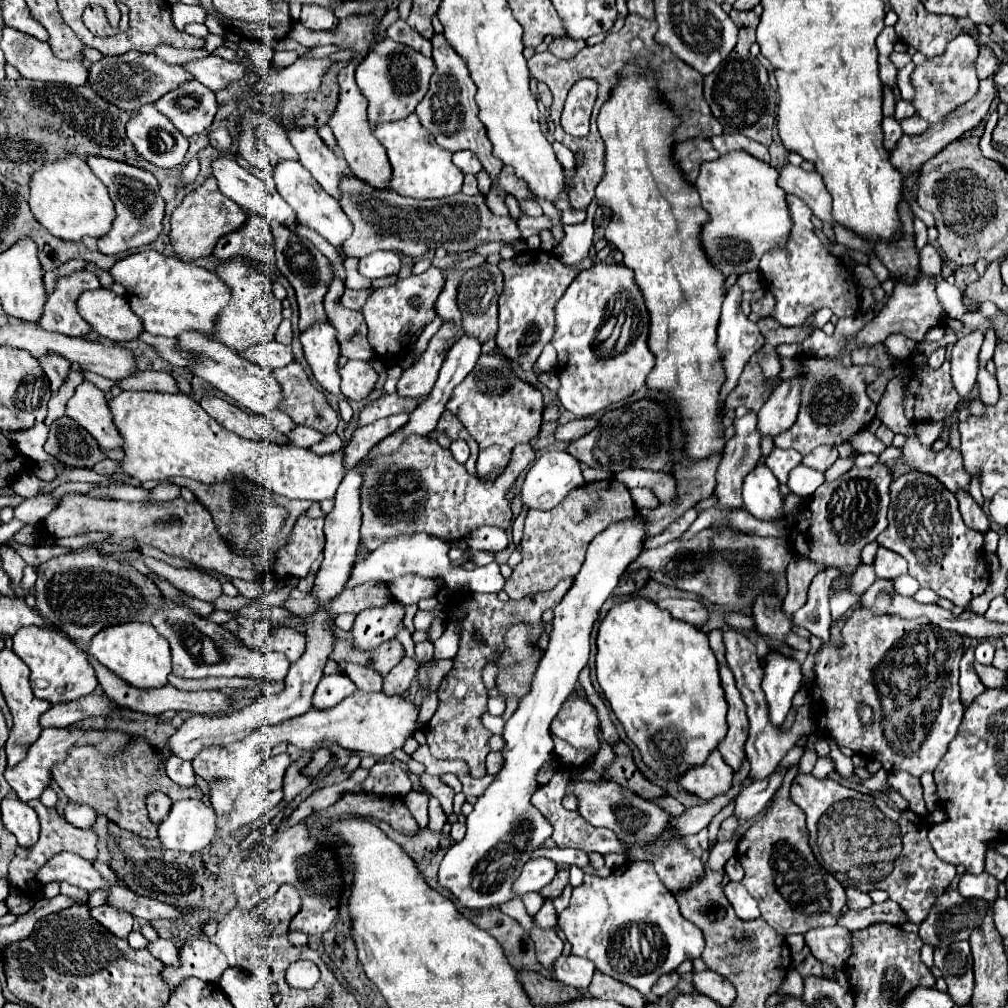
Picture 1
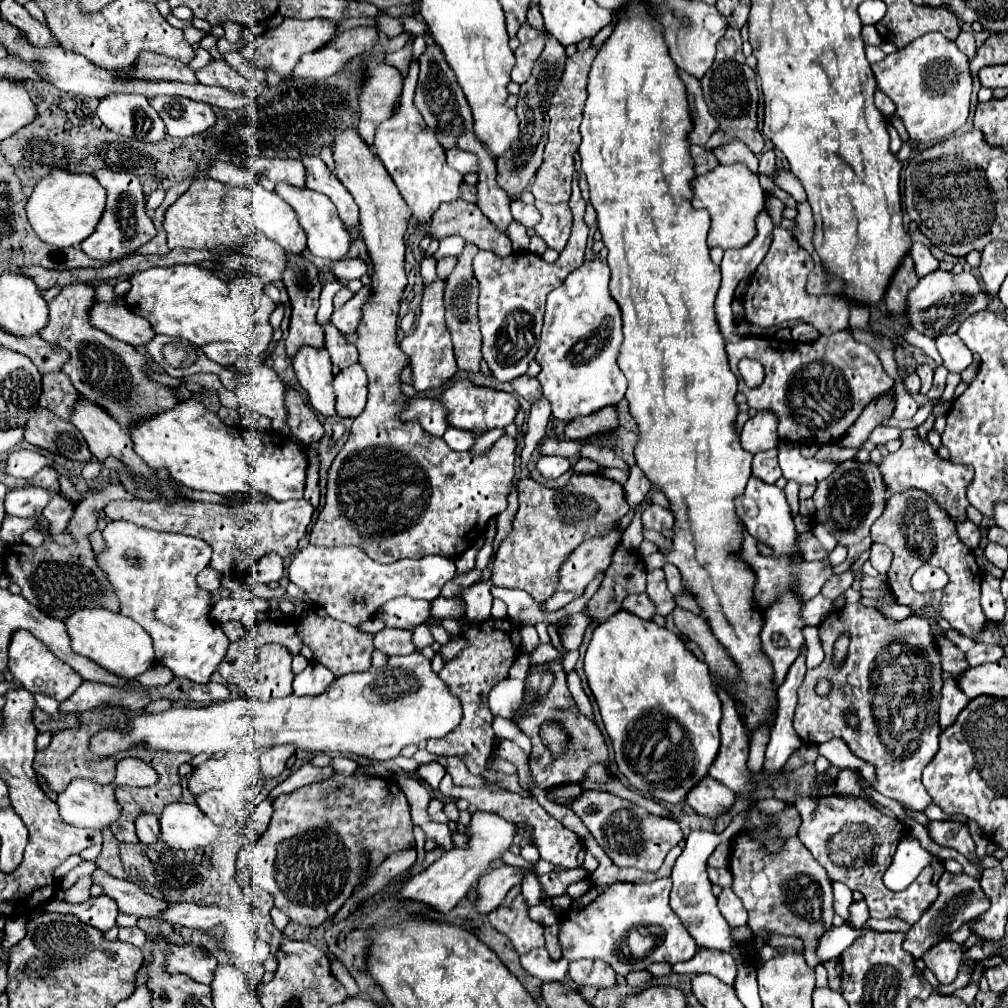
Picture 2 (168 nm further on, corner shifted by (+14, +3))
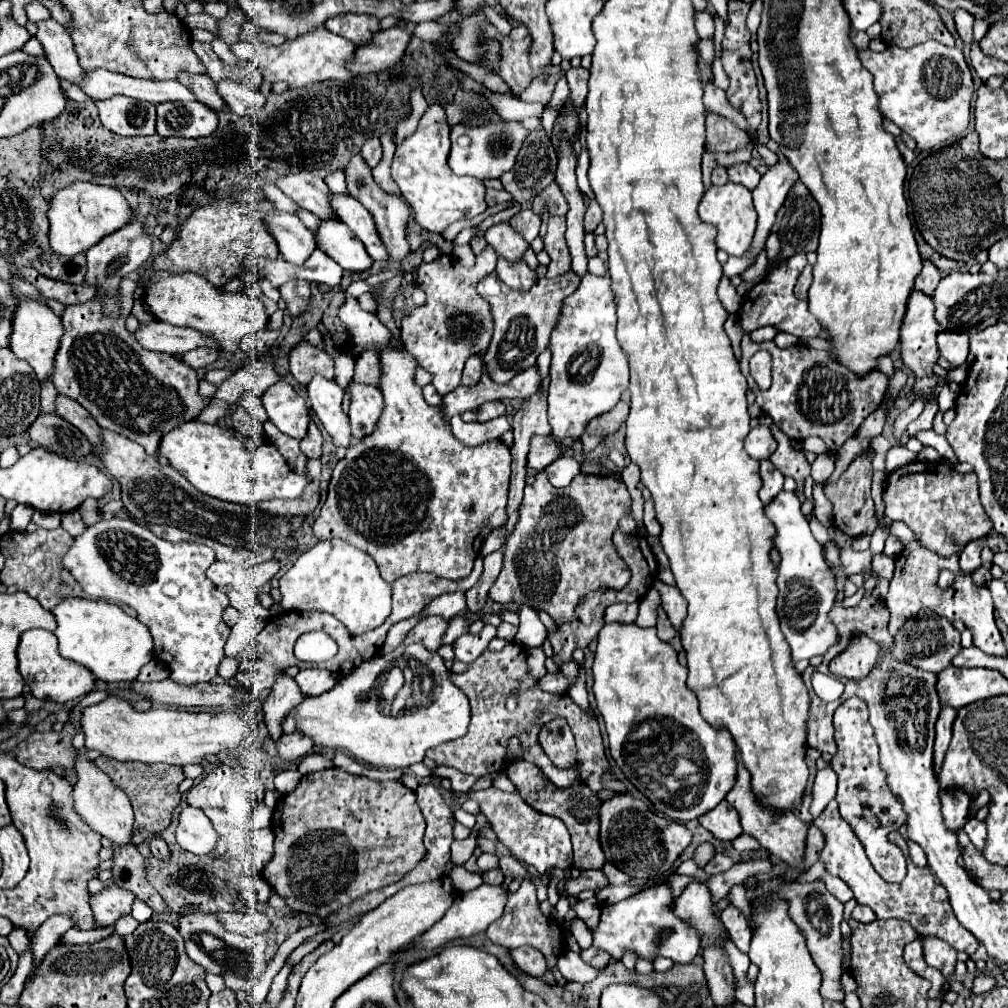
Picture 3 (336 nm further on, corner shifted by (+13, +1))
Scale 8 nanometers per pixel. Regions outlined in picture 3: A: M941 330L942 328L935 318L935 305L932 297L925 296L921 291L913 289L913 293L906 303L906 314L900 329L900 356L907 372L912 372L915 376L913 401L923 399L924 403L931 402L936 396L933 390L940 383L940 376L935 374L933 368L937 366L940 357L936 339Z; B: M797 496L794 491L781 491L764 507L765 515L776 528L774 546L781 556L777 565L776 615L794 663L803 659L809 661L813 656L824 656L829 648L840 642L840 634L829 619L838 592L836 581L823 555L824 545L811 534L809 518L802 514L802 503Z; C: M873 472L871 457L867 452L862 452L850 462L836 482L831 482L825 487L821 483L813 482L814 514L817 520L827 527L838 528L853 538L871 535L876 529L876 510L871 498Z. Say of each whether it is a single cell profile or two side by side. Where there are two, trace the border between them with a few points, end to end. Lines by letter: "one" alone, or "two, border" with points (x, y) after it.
A: one
B: one
C: two, border (824, 487), (822, 489), (823, 493), (831, 504), (832, 525)

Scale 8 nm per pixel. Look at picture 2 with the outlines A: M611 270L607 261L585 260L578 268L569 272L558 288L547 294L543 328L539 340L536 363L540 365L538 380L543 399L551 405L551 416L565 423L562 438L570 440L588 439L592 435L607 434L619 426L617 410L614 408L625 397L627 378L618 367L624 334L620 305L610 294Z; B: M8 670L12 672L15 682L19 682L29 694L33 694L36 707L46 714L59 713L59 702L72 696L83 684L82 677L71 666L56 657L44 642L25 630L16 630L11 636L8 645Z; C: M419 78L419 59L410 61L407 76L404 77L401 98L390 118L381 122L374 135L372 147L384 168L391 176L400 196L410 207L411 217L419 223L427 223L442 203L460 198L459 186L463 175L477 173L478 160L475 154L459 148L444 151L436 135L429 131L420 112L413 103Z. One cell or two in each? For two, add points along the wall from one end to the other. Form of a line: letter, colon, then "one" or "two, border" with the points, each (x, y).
A: two, border (613, 406), (607, 405), (588, 415), (575, 417), (565, 423)
B: two, border (33, 694), (45, 693), (58, 702)
C: two, border (445, 151), (447, 164), (462, 175)

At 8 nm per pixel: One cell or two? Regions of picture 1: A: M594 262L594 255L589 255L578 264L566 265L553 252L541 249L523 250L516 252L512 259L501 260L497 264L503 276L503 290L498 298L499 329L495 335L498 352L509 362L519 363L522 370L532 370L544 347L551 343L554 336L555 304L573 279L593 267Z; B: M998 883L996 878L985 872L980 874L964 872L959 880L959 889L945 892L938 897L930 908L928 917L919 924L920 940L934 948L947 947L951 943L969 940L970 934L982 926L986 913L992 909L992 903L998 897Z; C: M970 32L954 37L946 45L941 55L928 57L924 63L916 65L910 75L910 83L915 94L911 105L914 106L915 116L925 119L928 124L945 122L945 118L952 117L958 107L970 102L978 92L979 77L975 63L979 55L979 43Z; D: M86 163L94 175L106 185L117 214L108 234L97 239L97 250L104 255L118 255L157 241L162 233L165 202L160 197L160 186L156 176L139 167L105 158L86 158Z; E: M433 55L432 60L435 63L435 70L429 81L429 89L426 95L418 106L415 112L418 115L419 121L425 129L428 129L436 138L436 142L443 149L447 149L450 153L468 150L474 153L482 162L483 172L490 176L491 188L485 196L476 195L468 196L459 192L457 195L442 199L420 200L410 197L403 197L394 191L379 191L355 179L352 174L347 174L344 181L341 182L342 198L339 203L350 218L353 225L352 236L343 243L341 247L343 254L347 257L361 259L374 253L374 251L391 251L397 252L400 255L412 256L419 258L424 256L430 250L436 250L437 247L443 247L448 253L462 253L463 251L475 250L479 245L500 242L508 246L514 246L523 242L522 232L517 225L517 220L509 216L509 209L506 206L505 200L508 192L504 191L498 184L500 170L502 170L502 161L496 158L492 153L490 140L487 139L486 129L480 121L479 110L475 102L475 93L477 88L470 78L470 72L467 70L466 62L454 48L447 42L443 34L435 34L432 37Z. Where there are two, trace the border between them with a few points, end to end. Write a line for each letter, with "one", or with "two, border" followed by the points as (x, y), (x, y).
A: one
B: two, border (958, 889), (964, 896), (987, 899), (991, 903)
C: one
D: one
E: two, border (485, 196), (484, 201), (492, 211), (498, 215), (508, 216)

